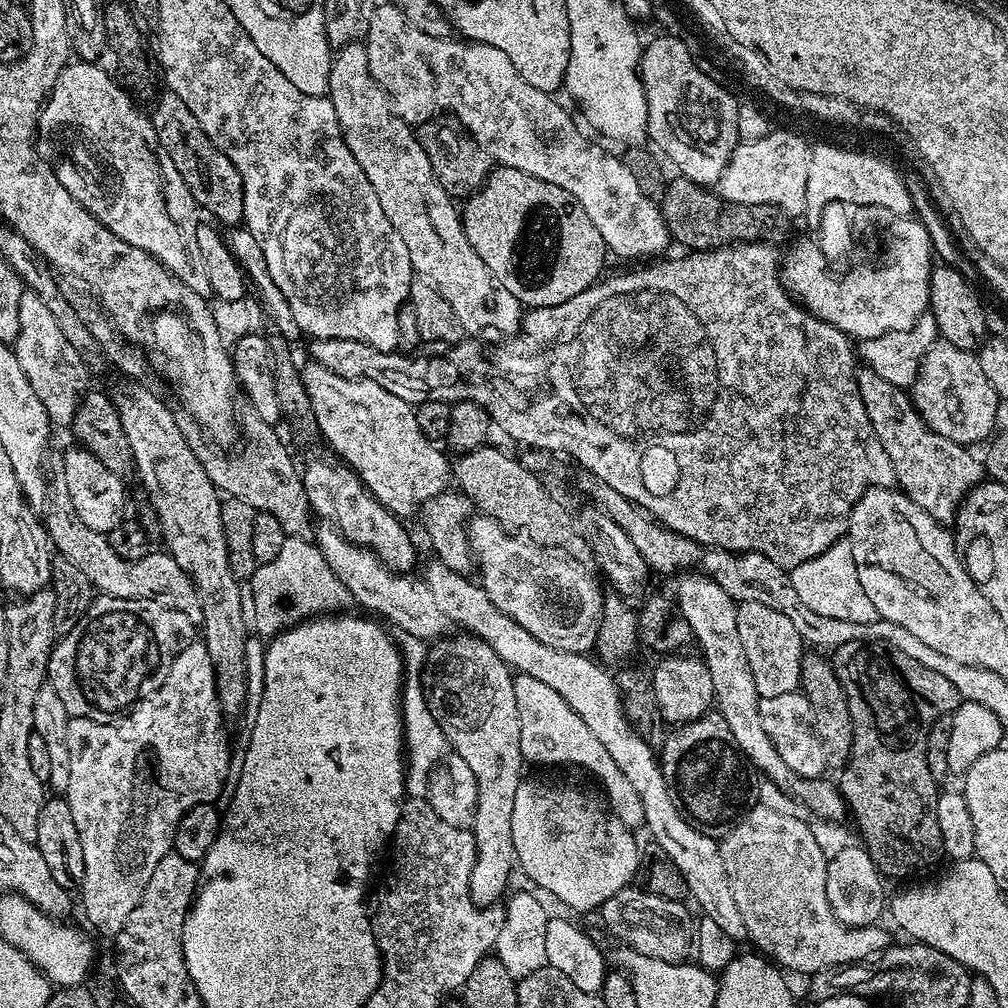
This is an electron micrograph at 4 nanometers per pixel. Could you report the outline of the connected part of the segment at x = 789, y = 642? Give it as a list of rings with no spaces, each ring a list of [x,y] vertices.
[[[743,601],[738,607],[738,635],[742,637],[742,646],[760,697],[774,698],[774,694],[790,694],[800,688],[806,645],[798,634],[798,626],[794,626],[786,614],[777,608],[762,606],[762,602]]]

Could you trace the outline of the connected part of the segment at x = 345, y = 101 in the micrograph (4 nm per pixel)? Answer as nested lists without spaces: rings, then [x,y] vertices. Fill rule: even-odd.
[[[363,43],[348,44],[339,49],[331,57],[328,65],[328,91],[326,93],[334,106],[334,114],[338,114],[340,129],[344,135],[346,146],[350,146],[350,154],[358,158],[358,166],[362,166],[362,174],[370,178],[370,186],[374,186],[374,194],[378,194],[378,202],[382,202],[382,210],[386,210],[386,218],[390,218],[390,226],[402,234],[402,242],[406,242],[406,250],[410,250],[410,262],[413,273],[423,278],[429,284],[435,284],[436,289],[450,302],[454,314],[458,314],[460,324],[465,333],[472,332],[516,332],[522,328],[520,311],[522,305],[498,278],[474,254],[474,246],[470,246],[470,238],[464,233],[464,222],[461,213],[454,205],[453,197],[438,182],[434,170],[430,166],[430,158],[426,158],[423,143],[414,133],[413,125],[406,123],[392,109],[392,99],[378,86],[374,74],[370,74],[368,50]]]

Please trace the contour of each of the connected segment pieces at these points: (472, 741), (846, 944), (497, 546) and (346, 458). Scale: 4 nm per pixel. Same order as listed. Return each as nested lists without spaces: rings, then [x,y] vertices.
[[[460,634],[464,636],[448,636],[445,635],[443,638],[437,639],[435,643],[428,648],[428,658],[424,662],[424,666],[422,671],[419,673],[420,677],[420,685],[424,688],[424,697],[426,698],[426,706],[430,710],[430,714],[434,714],[434,722],[438,722],[438,726],[442,730],[442,734],[444,735],[445,741],[450,745],[451,751],[455,753],[455,755],[460,756],[462,758],[462,762],[466,762],[466,766],[470,766],[470,770],[474,770],[474,778],[478,782],[478,800],[476,802],[476,809],[474,810],[474,818],[472,819],[471,826],[471,834],[474,838],[474,842],[476,843],[476,857],[474,858],[474,868],[470,870],[470,894],[472,895],[472,900],[475,904],[479,904],[481,906],[492,906],[497,903],[496,900],[499,898],[500,894],[503,892],[504,887],[508,884],[508,879],[512,876],[512,868],[514,872],[514,865],[516,864],[516,851],[514,850],[514,842],[512,841],[512,827],[510,826],[510,818],[514,818],[514,794],[518,790],[518,786],[520,785],[520,781],[522,779],[522,773],[520,771],[523,768],[526,768],[526,761],[524,755],[522,754],[522,746],[520,745],[520,723],[518,722],[518,702],[514,702],[514,682],[512,681],[513,673],[510,671],[507,664],[505,664],[502,658],[498,658],[498,654],[494,654],[494,650],[490,645],[487,644],[484,640],[480,640],[477,636],[473,636],[471,634]]]
[[[753,806],[729,828],[719,841],[719,847],[728,886],[734,894],[735,905],[742,914],[747,939],[753,940],[761,948],[757,949],[775,961],[781,969],[789,973],[800,971],[811,974],[823,968],[867,961],[875,952],[883,953],[889,947],[888,932],[881,926],[850,928],[832,913],[826,898],[829,857],[826,852],[824,856],[823,846],[798,817],[787,816],[776,808]]]
[[[473,515],[467,522],[469,545],[472,547],[475,567],[480,568],[478,583],[486,590],[490,602],[502,610],[522,630],[534,634],[538,642],[562,650],[579,653],[591,653],[596,646],[600,619],[604,613],[605,593],[600,593],[600,584],[592,577],[592,572],[571,551],[562,548],[546,548],[542,544],[521,538],[508,532],[492,516]]]
[[[308,362],[305,368],[303,365],[302,379],[306,394],[310,394],[310,406],[323,443],[328,443],[333,448],[331,451],[359,474],[364,486],[395,516],[408,518],[428,498],[434,498],[449,487],[447,471],[404,472],[408,468],[404,461],[408,451],[412,448],[413,458],[424,460],[430,445],[429,436],[416,421],[413,405],[402,402],[402,398],[390,394],[390,390],[382,390],[378,382],[334,374],[334,370],[326,370],[326,366],[315,362]]]

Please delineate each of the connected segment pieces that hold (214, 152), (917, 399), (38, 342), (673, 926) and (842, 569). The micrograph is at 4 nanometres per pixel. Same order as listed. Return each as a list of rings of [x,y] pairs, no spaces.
[[[167,90],[161,92],[152,112],[150,111],[150,119],[158,134],[158,142],[162,142],[162,150],[170,154],[170,162],[178,166],[178,174],[182,174],[190,194],[194,194],[197,205],[205,213],[213,212],[227,226],[239,225],[244,219],[242,174],[238,174],[234,162],[226,158],[226,154],[216,145],[210,133],[202,130],[198,118],[190,114],[186,102],[182,102],[178,94]]]
[[[937,339],[922,358],[920,372],[910,387],[910,395],[920,417],[944,438],[950,438],[959,444],[976,446],[979,440],[987,441],[997,431],[996,415],[1000,412],[1002,401],[1000,395],[994,390],[994,386],[990,386],[986,374],[982,374],[980,358],[976,352],[967,352],[950,342]]]
[[[29,290],[21,294],[18,305],[18,334],[14,341],[14,351],[18,358],[18,366],[22,366],[22,374],[26,374],[30,386],[34,386],[34,394],[38,394],[38,402],[46,406],[49,421],[53,425],[71,425],[80,399],[89,391],[90,368],[59,330],[49,307],[37,294]]]
[[[629,886],[607,900],[598,910],[598,916],[604,919],[605,926],[620,939],[623,947],[632,948],[638,954],[674,964],[683,961],[687,957],[684,955],[693,951],[694,917],[680,900],[662,898],[645,892],[639,886]]]
[[[847,539],[838,541],[822,554],[802,562],[791,569],[790,575],[794,590],[798,590],[798,598],[802,598],[802,602],[806,602],[806,606],[810,606],[814,614],[859,624],[869,624],[871,620],[877,619],[874,602],[870,602],[870,598],[866,598],[866,590],[862,590],[852,546]]]

